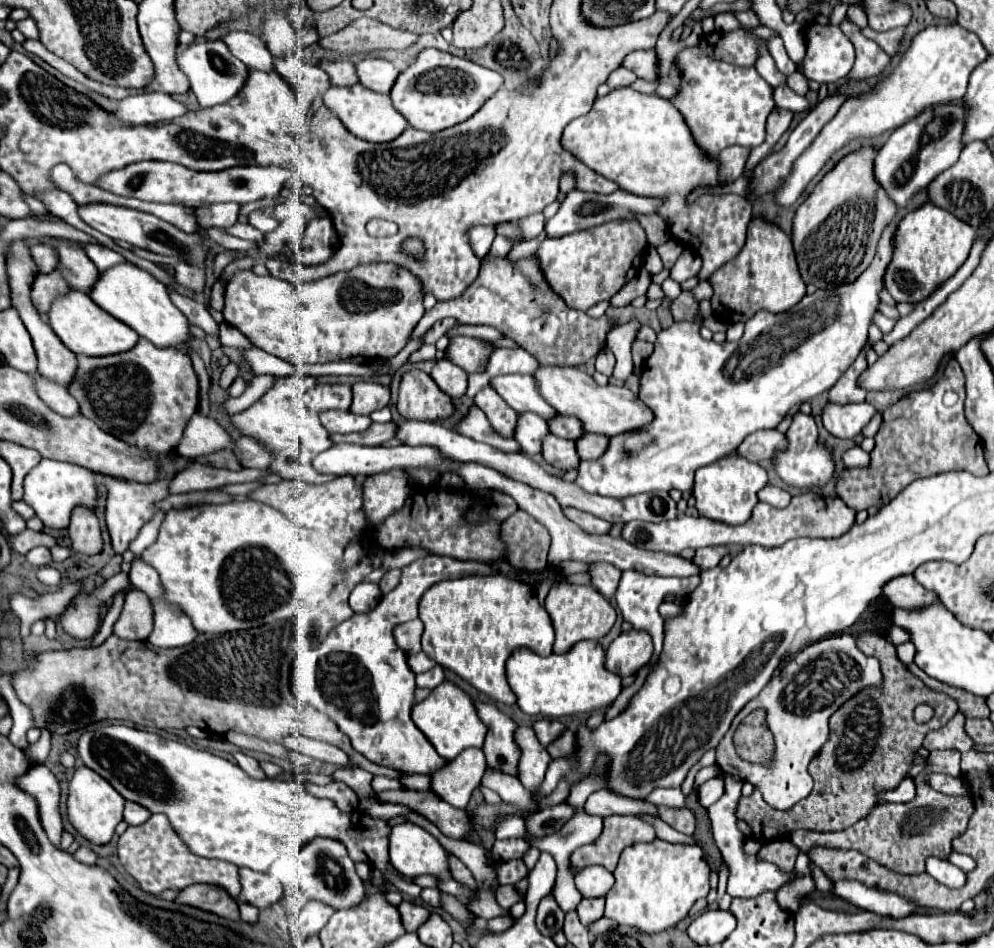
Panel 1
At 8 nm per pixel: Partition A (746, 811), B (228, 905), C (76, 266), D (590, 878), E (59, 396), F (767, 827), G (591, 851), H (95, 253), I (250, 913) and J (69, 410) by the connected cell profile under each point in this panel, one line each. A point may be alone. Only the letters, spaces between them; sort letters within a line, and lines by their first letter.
A F
B
C
D
E J
G
H
I

